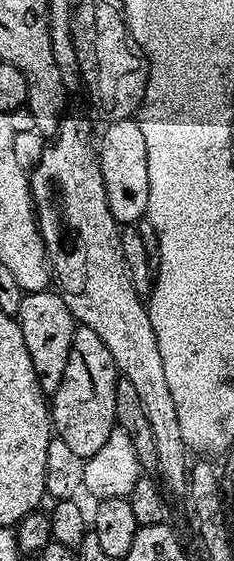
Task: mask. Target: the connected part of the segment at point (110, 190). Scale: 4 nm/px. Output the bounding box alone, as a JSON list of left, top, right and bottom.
[98,120,148,227]

